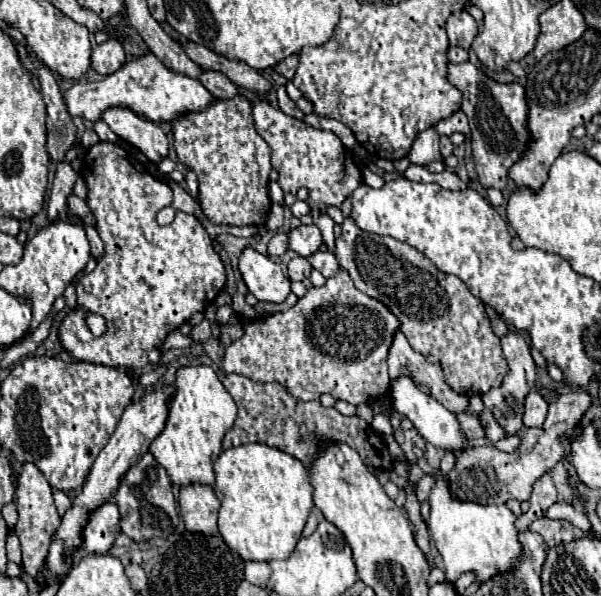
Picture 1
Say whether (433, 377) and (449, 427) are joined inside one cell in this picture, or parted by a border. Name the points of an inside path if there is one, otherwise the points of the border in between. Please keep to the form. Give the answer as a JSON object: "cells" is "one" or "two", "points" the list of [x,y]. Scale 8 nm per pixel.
{"cells":"two","points":[[429,393],[436,401],[442,403],[448,411],[457,414]]}

